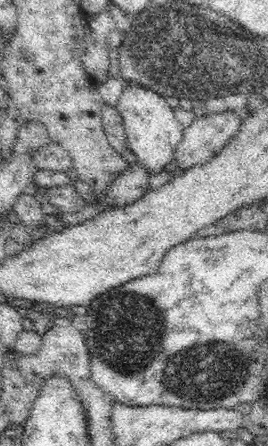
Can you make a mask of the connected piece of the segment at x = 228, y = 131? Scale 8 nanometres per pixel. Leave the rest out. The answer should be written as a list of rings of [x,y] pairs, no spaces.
[[[233,111],[199,116],[186,129],[184,128],[182,141],[178,143],[178,147],[174,150],[172,167],[187,170],[192,165],[206,163],[218,153],[220,148],[227,144],[227,141],[234,134],[238,133],[244,116],[244,112],[234,113]]]

